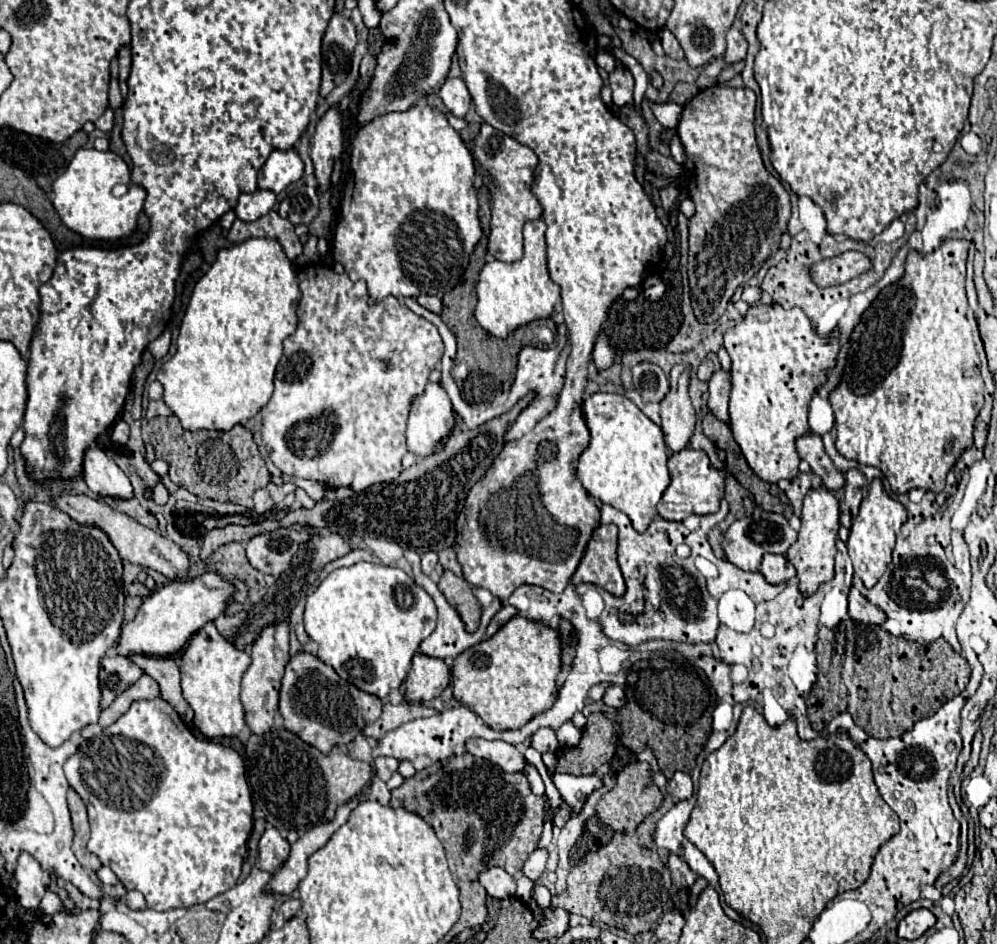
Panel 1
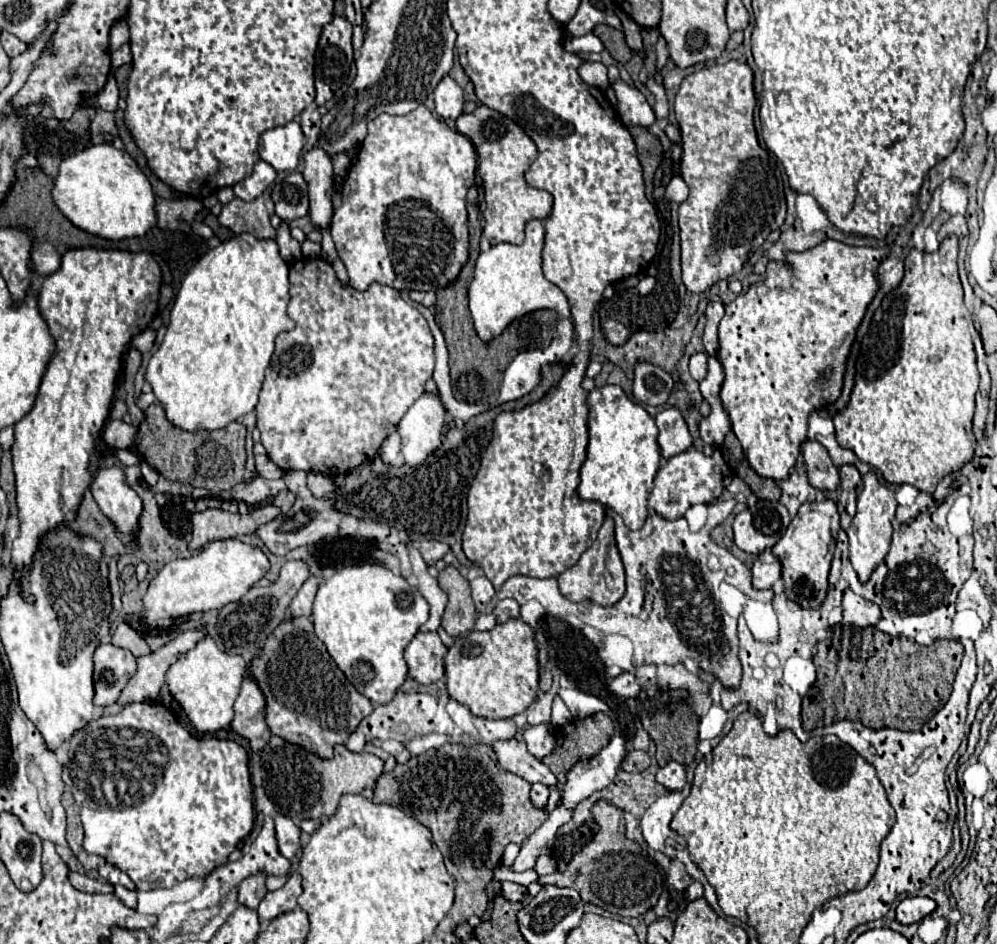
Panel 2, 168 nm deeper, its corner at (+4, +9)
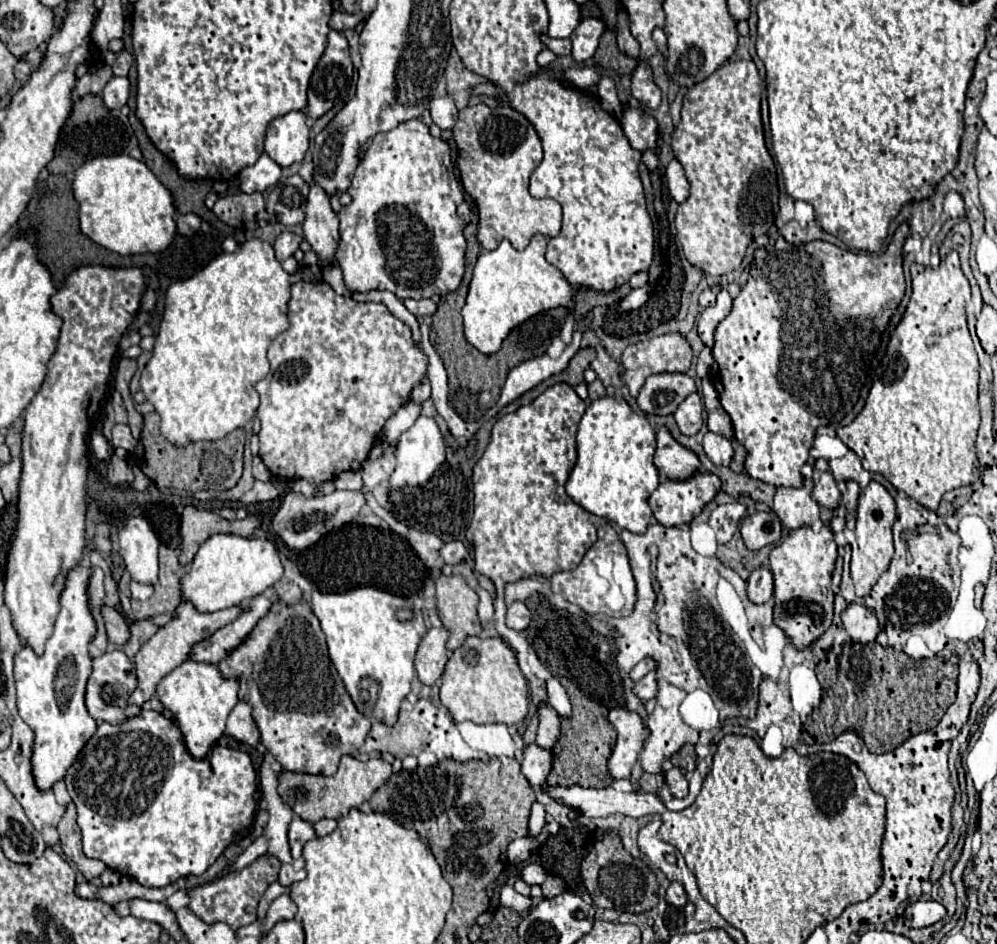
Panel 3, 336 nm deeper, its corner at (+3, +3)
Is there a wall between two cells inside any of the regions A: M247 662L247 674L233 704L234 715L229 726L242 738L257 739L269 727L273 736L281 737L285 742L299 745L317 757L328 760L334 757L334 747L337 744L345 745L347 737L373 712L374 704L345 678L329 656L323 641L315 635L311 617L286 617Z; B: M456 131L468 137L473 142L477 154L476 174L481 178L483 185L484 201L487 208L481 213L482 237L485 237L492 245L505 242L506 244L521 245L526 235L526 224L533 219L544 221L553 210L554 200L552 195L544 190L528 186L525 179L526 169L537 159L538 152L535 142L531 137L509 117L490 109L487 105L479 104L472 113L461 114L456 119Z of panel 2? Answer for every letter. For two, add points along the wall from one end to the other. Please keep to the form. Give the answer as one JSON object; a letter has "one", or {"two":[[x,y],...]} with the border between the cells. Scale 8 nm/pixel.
{"A":{"two":[[247,673],[255,681],[264,698],[264,722],[267,726]]},"B":"one"}

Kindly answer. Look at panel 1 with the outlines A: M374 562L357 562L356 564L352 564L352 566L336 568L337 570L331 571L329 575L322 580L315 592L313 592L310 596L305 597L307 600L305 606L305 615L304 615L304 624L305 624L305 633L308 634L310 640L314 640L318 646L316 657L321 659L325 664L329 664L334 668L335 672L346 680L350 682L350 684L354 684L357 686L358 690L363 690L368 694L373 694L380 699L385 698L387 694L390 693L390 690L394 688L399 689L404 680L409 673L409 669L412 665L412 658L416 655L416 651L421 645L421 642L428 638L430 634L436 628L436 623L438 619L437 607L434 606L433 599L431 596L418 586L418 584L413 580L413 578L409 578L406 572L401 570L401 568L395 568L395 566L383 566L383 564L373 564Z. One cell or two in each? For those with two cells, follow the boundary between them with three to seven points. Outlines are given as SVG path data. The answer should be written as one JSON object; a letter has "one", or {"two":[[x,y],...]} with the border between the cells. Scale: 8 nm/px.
{"A":"one"}

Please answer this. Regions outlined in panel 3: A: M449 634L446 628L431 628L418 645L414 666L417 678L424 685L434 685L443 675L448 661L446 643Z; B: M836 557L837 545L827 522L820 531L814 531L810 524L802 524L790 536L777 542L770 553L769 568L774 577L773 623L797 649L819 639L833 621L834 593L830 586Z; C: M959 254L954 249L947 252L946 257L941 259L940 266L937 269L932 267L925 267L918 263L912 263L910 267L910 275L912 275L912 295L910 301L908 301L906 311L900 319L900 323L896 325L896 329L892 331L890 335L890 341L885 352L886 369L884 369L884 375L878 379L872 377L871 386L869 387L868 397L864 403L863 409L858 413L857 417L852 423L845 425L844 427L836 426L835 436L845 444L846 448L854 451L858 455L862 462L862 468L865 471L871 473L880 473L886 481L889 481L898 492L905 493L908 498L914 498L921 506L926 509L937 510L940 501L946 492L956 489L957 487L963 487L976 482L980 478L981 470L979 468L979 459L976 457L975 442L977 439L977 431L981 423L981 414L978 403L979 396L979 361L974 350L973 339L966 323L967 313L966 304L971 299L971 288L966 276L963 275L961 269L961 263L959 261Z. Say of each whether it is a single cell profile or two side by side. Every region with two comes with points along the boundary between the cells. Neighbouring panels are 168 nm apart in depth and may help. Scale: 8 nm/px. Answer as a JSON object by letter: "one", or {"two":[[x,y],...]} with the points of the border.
{"A":"one","B":"one","C":"one"}

